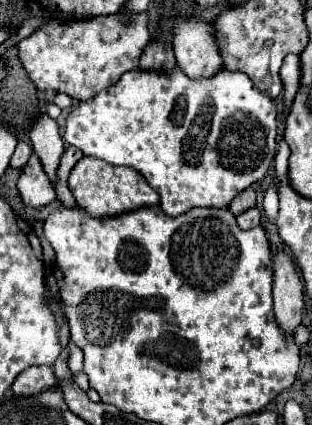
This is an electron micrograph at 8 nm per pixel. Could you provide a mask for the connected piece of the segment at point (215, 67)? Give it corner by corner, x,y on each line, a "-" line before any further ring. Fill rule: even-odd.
196,17
174,19
174,53
178,67
190,79
212,77
222,69
222,59
212,39
212,25

